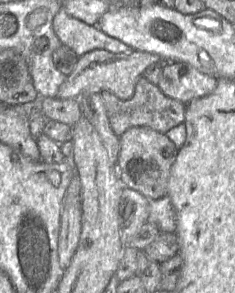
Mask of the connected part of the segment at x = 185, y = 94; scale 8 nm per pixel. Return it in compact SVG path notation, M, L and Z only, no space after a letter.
M165 63L158 88L183 104L212 93L217 79L186 63Z

